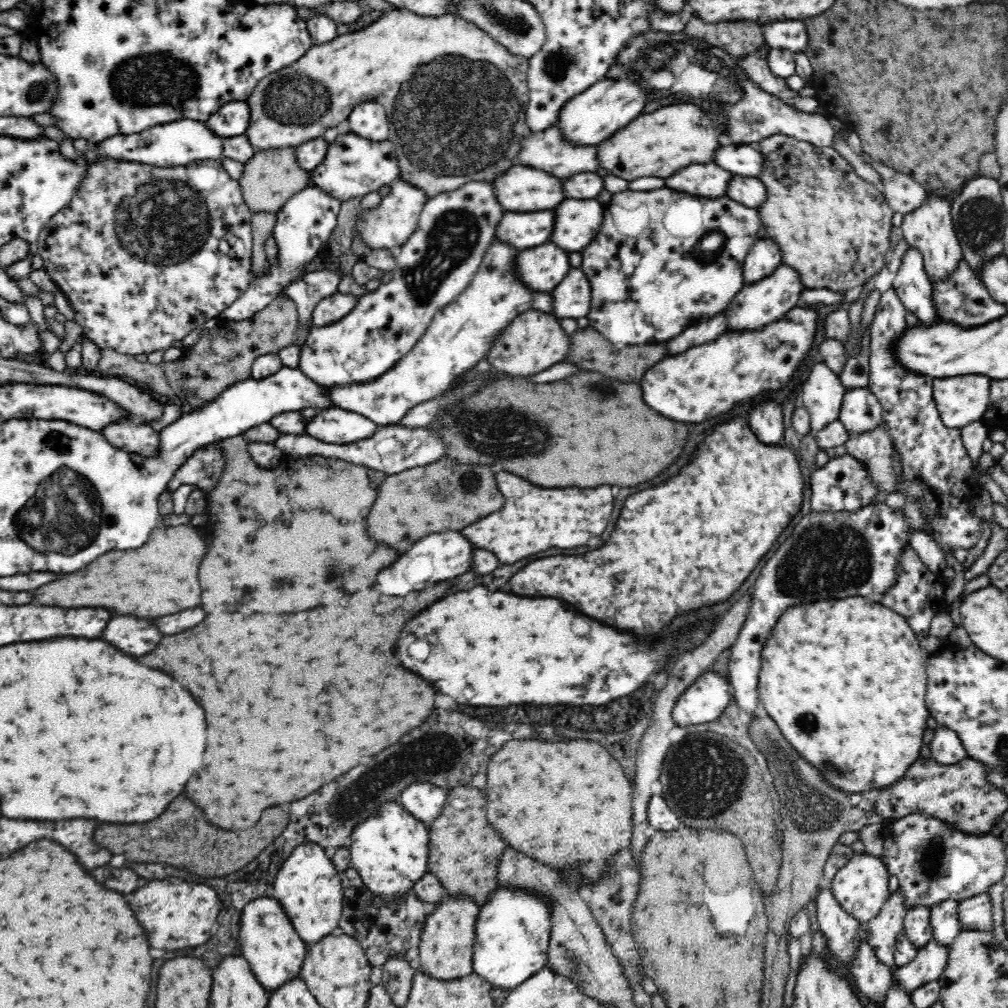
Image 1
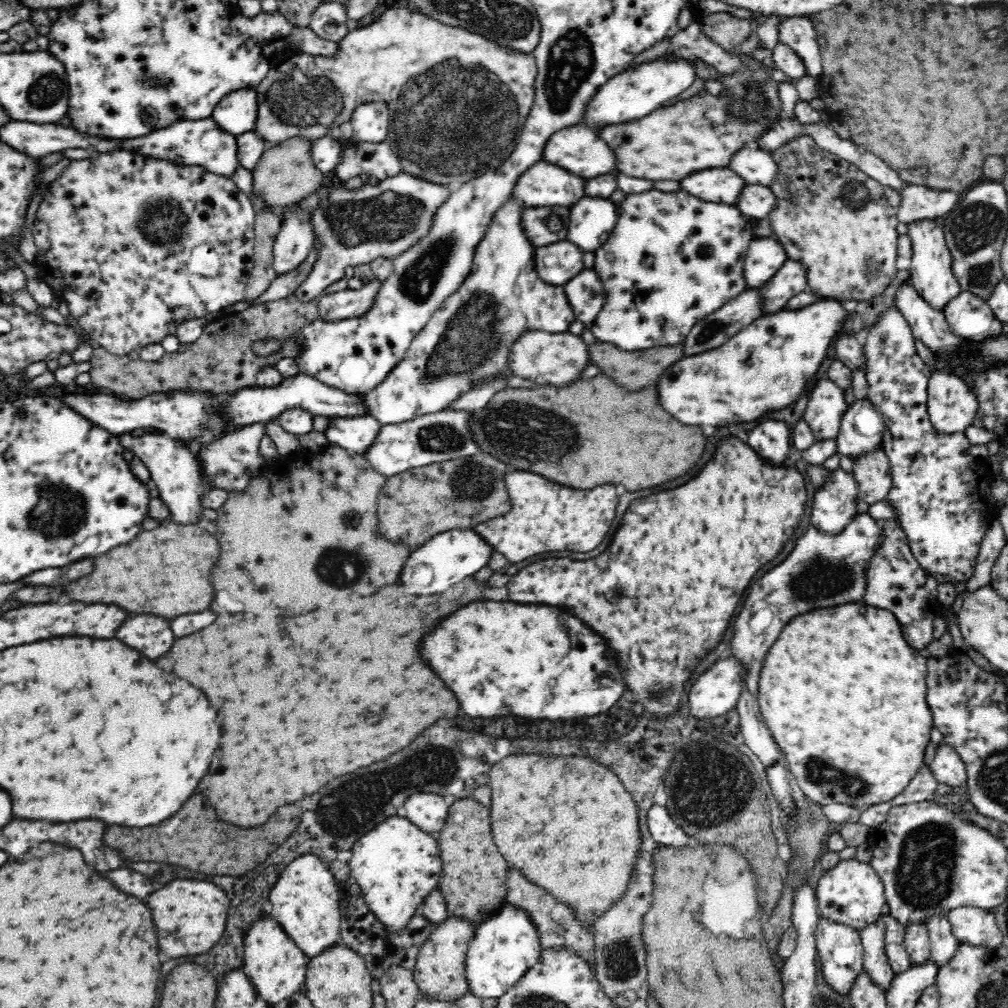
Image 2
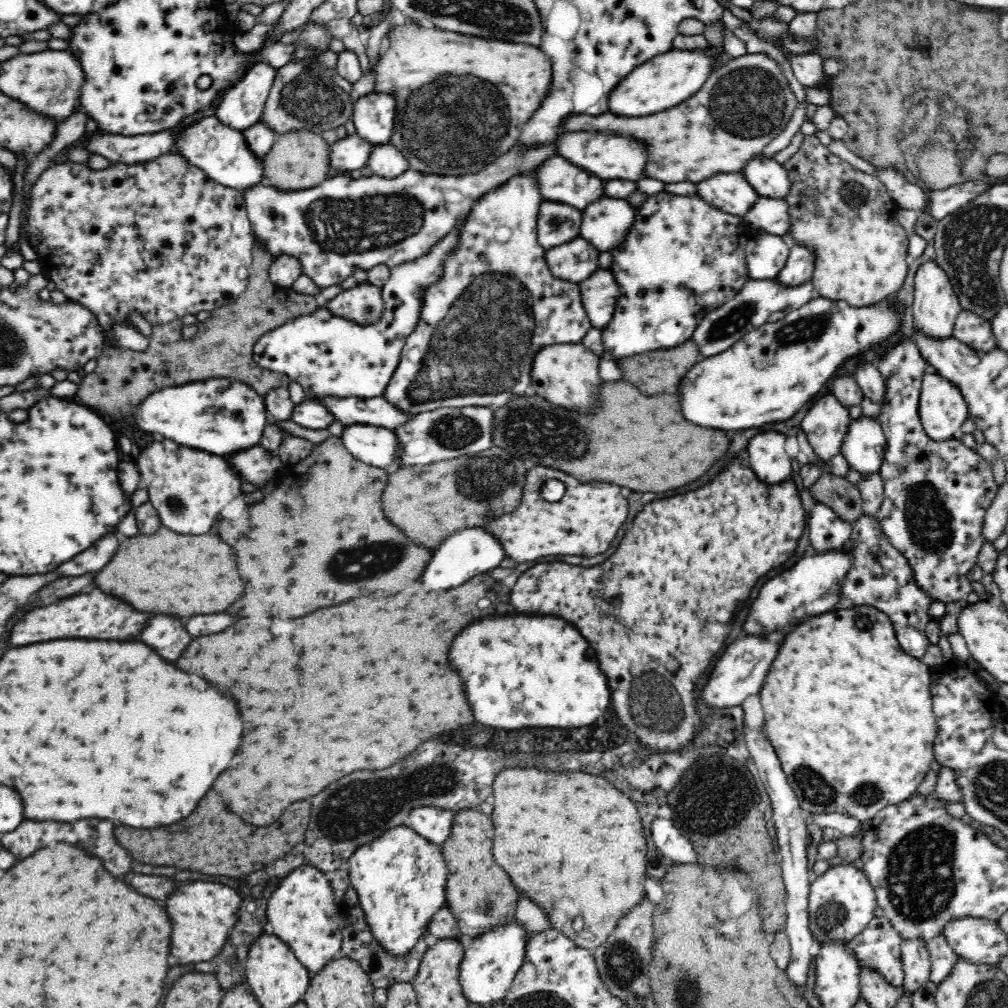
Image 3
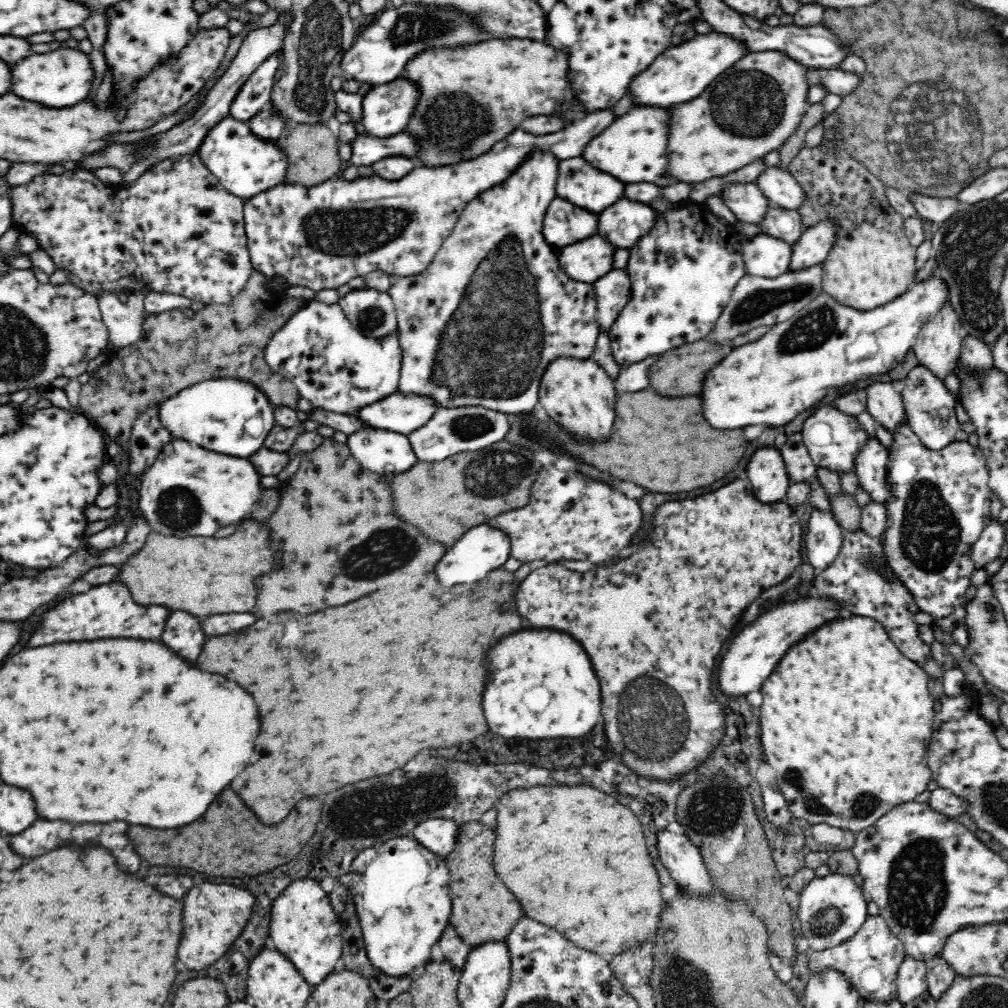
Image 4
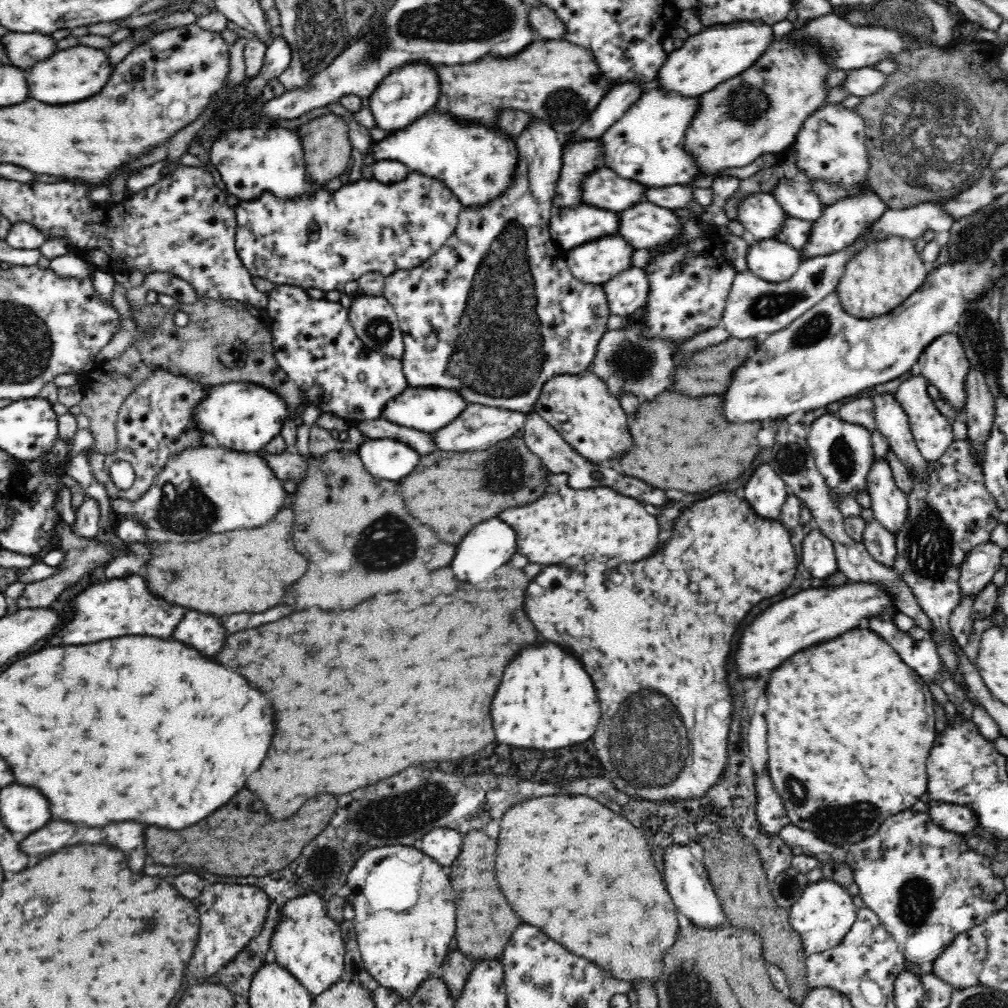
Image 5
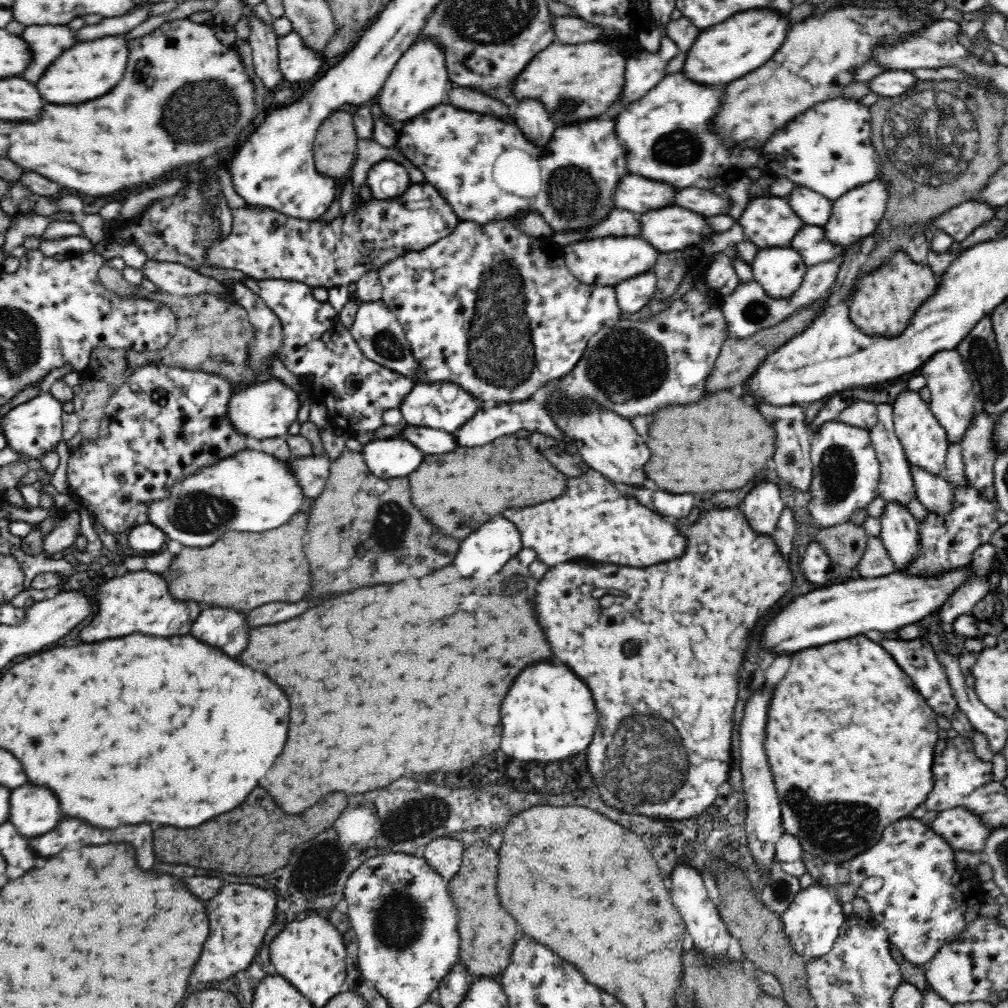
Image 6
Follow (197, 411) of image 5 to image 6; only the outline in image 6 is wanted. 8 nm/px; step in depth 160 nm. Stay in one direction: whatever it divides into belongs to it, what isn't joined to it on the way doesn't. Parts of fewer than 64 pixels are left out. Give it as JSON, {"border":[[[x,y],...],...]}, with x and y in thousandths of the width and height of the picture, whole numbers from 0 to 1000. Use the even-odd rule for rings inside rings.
{"border":[[[271,374],[264,379],[248,382],[232,390],[227,397],[225,412],[238,431],[245,433],[246,436],[262,437],[285,432],[288,422],[296,417],[298,400],[297,390],[290,386],[290,383]]]}

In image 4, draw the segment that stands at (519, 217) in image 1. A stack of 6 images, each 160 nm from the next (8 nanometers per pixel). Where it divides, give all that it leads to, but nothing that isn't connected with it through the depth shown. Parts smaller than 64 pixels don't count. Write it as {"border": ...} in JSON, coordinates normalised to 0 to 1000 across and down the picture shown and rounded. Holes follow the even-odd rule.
{"border":[[[553,195],[544,203],[539,218],[539,233],[555,247],[592,232],[593,214]]]}

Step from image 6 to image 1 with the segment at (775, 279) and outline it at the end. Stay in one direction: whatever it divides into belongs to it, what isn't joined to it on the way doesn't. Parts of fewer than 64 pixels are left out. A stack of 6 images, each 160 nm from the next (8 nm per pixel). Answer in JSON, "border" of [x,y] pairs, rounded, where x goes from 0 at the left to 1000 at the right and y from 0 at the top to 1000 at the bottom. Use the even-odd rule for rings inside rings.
{"border":[[[753,237],[743,248],[737,262],[737,277],[740,283],[752,280],[765,273],[776,262],[774,245],[766,237]]]}

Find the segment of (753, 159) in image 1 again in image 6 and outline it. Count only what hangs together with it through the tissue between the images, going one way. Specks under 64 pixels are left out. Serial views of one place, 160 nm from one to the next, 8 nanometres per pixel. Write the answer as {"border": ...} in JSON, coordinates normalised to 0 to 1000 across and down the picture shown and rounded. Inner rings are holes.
{"border":[[[797,185],[788,187],[781,200],[800,223],[816,225],[824,215],[827,200]]]}

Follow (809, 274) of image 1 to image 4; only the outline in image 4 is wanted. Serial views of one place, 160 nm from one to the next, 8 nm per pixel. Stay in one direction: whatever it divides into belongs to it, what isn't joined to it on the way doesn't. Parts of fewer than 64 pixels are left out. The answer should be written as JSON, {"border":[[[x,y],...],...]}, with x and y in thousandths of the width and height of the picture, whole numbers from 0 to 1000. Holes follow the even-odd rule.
{"border":[[[812,145],[795,146],[782,167],[800,191],[800,200],[793,206],[796,220],[804,225],[817,216],[826,216],[832,224],[830,239],[816,259],[816,290],[834,303],[854,309],[867,308],[897,292],[907,281],[911,269],[908,261],[910,247],[897,230],[897,216],[883,203],[877,182],[837,149],[831,150],[829,154],[817,152]]]}

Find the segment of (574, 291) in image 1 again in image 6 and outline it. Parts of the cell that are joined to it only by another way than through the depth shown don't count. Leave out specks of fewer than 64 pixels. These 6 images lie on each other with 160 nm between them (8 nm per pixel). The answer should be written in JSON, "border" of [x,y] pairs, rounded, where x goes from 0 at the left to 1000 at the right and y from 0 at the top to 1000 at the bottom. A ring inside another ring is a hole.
{"border":[[[649,269],[623,276],[610,284],[614,305],[620,312],[628,312],[647,301],[652,278]]]}

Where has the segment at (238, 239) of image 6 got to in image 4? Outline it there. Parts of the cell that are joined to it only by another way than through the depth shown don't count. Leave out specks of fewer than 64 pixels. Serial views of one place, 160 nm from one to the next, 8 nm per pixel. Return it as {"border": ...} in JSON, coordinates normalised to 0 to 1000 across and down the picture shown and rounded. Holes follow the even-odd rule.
{"border":[[[608,107],[587,109],[578,119],[569,120],[555,131],[528,134],[513,128],[502,133],[484,151],[474,157],[450,163],[450,165],[412,165],[398,178],[386,180],[373,173],[355,175],[353,179],[325,178],[314,185],[278,184],[254,192],[241,202],[244,247],[251,267],[265,277],[282,277],[284,284],[304,284],[308,288],[334,288],[353,274],[363,274],[372,268],[397,275],[421,270],[431,258],[440,237],[455,219],[460,205],[480,188],[500,181],[530,149],[541,149],[553,155],[554,159],[575,156],[579,146],[612,118]]]}

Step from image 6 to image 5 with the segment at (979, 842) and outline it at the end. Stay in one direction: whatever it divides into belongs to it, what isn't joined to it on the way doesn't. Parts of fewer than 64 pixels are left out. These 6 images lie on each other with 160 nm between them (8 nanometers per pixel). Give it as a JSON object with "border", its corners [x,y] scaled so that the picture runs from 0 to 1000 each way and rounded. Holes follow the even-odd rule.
{"border":[[[925,795],[922,799],[922,810],[931,819],[958,831],[971,819],[968,810],[959,800]]]}

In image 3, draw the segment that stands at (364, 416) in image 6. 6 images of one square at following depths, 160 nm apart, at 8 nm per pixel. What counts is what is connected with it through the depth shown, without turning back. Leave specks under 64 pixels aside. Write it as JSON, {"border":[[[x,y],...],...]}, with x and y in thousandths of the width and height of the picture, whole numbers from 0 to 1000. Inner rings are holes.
{"border":[[[456,224],[431,243],[427,247],[428,251],[388,268],[387,276],[378,286],[381,310],[374,320],[357,323],[355,320],[329,312],[325,305],[319,302],[312,310],[297,313],[258,334],[251,343],[251,357],[260,365],[287,373],[289,378],[298,381],[308,398],[320,399],[323,394],[371,395],[380,393],[397,359],[403,335],[413,326],[413,319],[417,315],[421,284],[435,280],[438,276],[438,260],[442,252],[454,242],[454,232],[456,232],[454,228]]]}

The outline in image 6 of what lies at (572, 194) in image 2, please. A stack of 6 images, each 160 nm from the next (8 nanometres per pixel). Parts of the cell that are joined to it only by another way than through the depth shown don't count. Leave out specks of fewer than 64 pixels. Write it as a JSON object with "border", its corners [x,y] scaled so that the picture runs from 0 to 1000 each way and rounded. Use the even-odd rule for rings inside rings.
{"border":[[[621,174],[615,178],[609,190],[609,200],[613,206],[621,206],[627,210],[643,210],[649,206],[669,204],[671,187],[659,181],[647,181],[632,174]]]}

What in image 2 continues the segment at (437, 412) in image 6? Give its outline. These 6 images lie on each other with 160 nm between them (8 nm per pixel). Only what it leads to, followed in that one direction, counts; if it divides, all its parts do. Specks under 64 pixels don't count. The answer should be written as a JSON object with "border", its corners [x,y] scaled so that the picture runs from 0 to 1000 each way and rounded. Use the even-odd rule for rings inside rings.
{"border":[[[296,370],[294,373],[283,375],[273,384],[244,384],[227,391],[223,397],[221,413],[230,421],[246,423],[252,419],[268,417],[279,412],[288,405],[301,405],[312,412],[325,415],[349,415],[355,412],[365,412],[364,403],[359,392],[345,391],[340,387],[323,383],[321,380],[306,372]]]}

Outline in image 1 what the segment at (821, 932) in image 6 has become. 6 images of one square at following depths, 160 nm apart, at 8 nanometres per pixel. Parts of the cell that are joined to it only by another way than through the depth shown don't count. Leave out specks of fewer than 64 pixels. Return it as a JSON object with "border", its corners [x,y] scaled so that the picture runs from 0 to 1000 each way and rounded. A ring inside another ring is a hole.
{"border":[[[863,846],[848,847],[825,869],[823,872],[823,884],[831,898],[837,902],[841,908],[845,908],[853,917],[858,917],[865,913],[882,892],[881,884],[881,862],[875,856],[875,852]]]}

